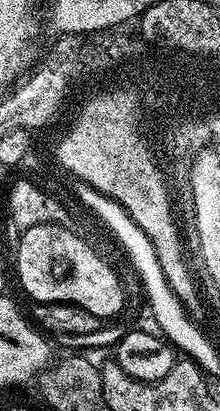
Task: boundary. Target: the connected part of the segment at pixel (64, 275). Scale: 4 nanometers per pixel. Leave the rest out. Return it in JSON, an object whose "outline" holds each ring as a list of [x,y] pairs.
{"outline":[[[41,224],[40,226],[32,226],[28,230],[24,230],[17,237],[18,240],[18,280],[22,283],[22,288],[31,296],[31,301],[48,304],[48,303],[66,303],[66,304],[75,304],[76,306],[83,307],[84,310],[88,310],[90,314],[100,316],[103,318],[114,318],[118,311],[122,308],[122,303],[125,302],[126,296],[122,293],[122,284],[118,281],[118,276],[116,273],[110,269],[110,264],[89,244],[86,240],[81,240],[76,233],[73,232],[73,227],[64,225],[64,224]]]}

